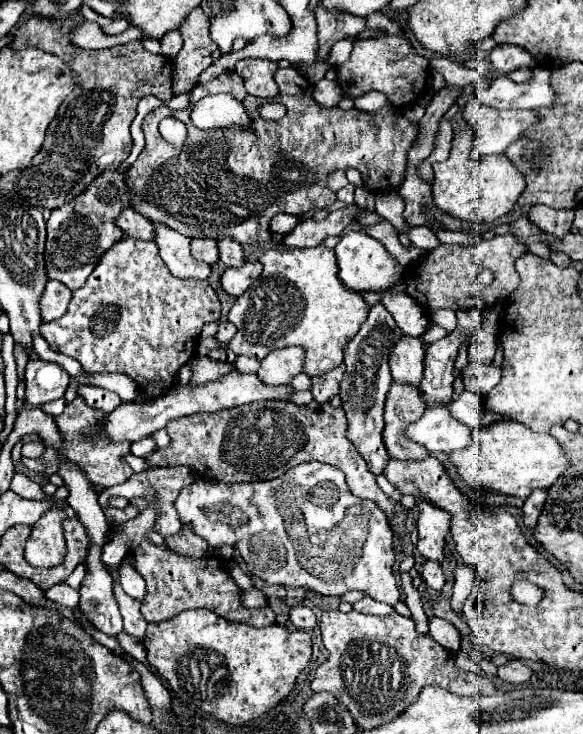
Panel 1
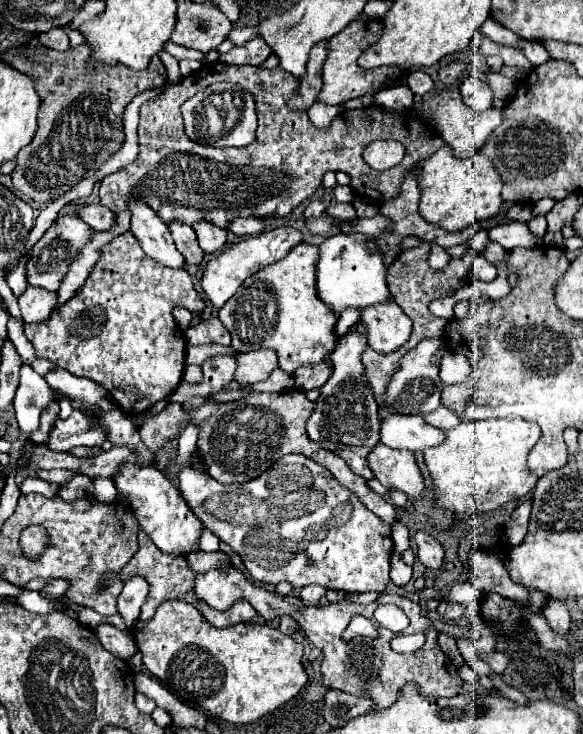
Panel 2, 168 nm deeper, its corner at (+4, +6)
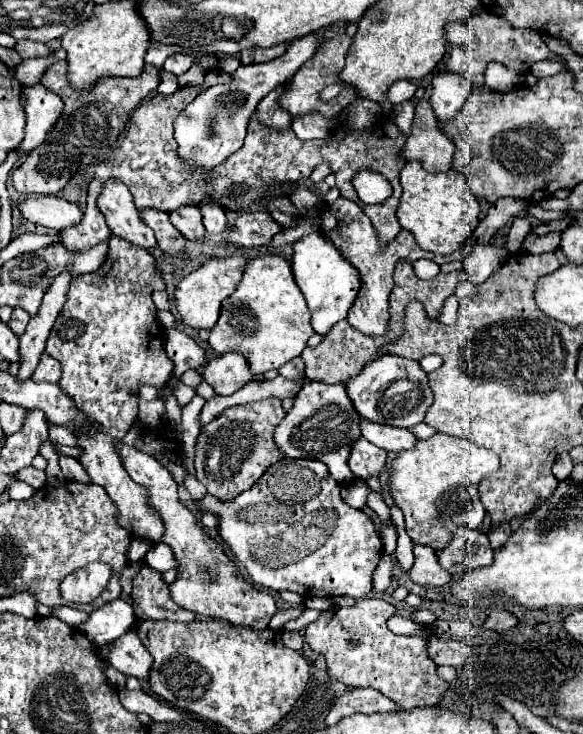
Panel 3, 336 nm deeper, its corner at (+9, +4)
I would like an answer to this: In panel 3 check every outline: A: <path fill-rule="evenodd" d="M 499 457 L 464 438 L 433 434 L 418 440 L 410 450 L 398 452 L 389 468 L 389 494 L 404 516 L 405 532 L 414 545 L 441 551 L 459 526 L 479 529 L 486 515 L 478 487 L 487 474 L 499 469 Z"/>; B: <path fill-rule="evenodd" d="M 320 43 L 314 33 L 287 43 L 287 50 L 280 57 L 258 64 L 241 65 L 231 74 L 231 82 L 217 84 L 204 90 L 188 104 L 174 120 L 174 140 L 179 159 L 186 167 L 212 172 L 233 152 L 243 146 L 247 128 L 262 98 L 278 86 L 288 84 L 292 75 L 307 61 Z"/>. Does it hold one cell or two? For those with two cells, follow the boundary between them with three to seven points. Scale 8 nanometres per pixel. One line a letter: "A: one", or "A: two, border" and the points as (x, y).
A: one
B: one

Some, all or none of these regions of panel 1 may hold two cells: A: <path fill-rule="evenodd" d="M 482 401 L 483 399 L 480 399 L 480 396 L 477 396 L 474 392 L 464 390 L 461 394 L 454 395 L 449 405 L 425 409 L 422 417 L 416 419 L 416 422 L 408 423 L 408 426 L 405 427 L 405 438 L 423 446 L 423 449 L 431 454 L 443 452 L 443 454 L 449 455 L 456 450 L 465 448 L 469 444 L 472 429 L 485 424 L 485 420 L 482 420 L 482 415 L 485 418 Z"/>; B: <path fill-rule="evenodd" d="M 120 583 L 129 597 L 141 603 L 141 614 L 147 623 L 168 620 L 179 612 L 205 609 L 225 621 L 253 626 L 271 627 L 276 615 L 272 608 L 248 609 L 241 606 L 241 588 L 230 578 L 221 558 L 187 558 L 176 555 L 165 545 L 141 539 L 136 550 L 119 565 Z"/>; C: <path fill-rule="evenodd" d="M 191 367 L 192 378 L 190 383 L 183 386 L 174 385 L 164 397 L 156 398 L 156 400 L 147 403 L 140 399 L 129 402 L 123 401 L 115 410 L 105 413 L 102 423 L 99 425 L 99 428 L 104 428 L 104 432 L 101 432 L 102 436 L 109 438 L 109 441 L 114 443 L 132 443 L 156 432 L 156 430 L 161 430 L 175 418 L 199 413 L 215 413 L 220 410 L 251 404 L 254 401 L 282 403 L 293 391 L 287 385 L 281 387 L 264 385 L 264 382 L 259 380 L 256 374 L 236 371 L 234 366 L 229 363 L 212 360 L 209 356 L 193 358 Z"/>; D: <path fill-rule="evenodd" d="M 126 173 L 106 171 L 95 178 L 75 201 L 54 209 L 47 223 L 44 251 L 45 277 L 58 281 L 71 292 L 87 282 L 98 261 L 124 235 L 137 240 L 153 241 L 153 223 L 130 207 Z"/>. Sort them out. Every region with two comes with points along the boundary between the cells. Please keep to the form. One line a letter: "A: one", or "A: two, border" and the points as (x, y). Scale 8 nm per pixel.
A: two, border (449, 405), (449, 412), (471, 429)
B: two, border (132, 554), (132, 565), (145, 582), (146, 595), (143, 603)
C: two, border (234, 370), (229, 370), (210, 381), (197, 384), (189, 383)
D: two, border (129, 207), (122, 209), (113, 220), (115, 225), (125, 234)

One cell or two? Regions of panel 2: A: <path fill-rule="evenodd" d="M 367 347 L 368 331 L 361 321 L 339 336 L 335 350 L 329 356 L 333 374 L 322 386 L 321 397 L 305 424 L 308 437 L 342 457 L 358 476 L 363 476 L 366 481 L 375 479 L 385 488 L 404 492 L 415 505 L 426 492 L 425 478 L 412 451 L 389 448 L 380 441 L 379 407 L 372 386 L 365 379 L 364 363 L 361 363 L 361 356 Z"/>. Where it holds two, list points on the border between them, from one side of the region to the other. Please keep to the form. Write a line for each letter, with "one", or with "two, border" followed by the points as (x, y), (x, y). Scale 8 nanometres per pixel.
A: two, border (380, 443), (367, 454), (367, 464), (373, 471), (375, 478)

